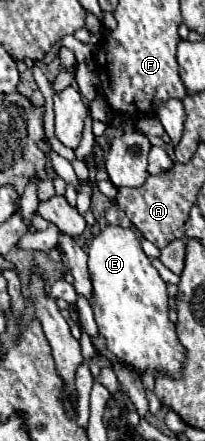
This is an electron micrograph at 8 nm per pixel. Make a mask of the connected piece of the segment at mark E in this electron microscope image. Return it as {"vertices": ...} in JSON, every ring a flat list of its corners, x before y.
{"vertices":[[109,225,109,229,103,229,91,239,87,255,93,281,91,307,107,349,139,375,149,371,153,377,167,375,171,379,181,379,183,367,187,365,187,351,179,343,175,323,169,319,167,283,143,253,137,233,133,229]]}

